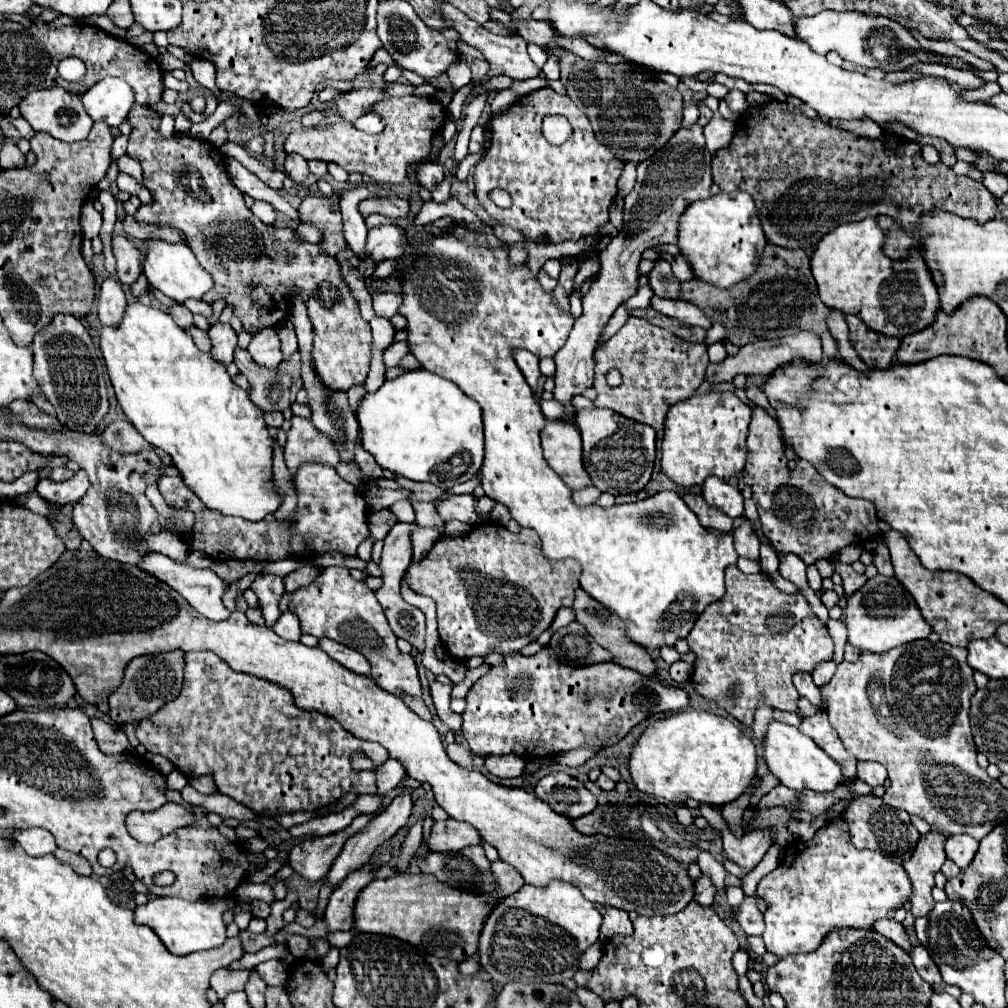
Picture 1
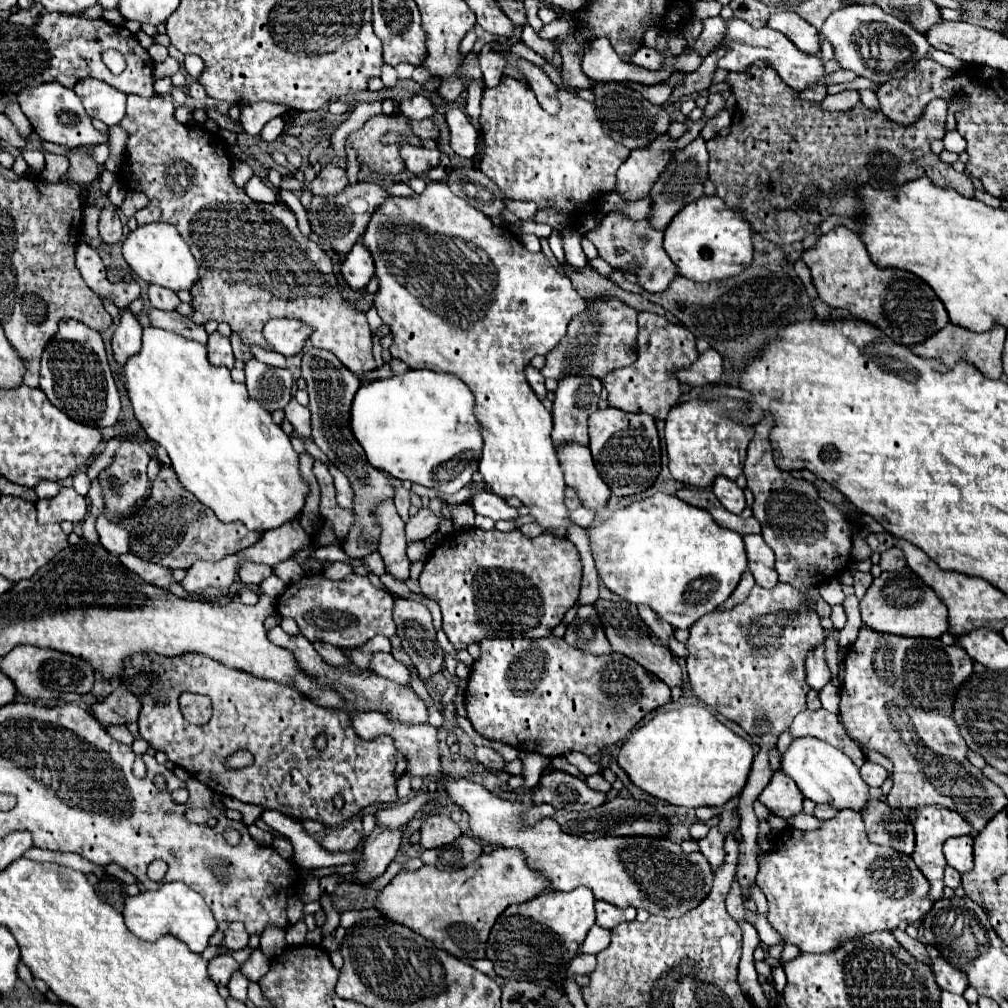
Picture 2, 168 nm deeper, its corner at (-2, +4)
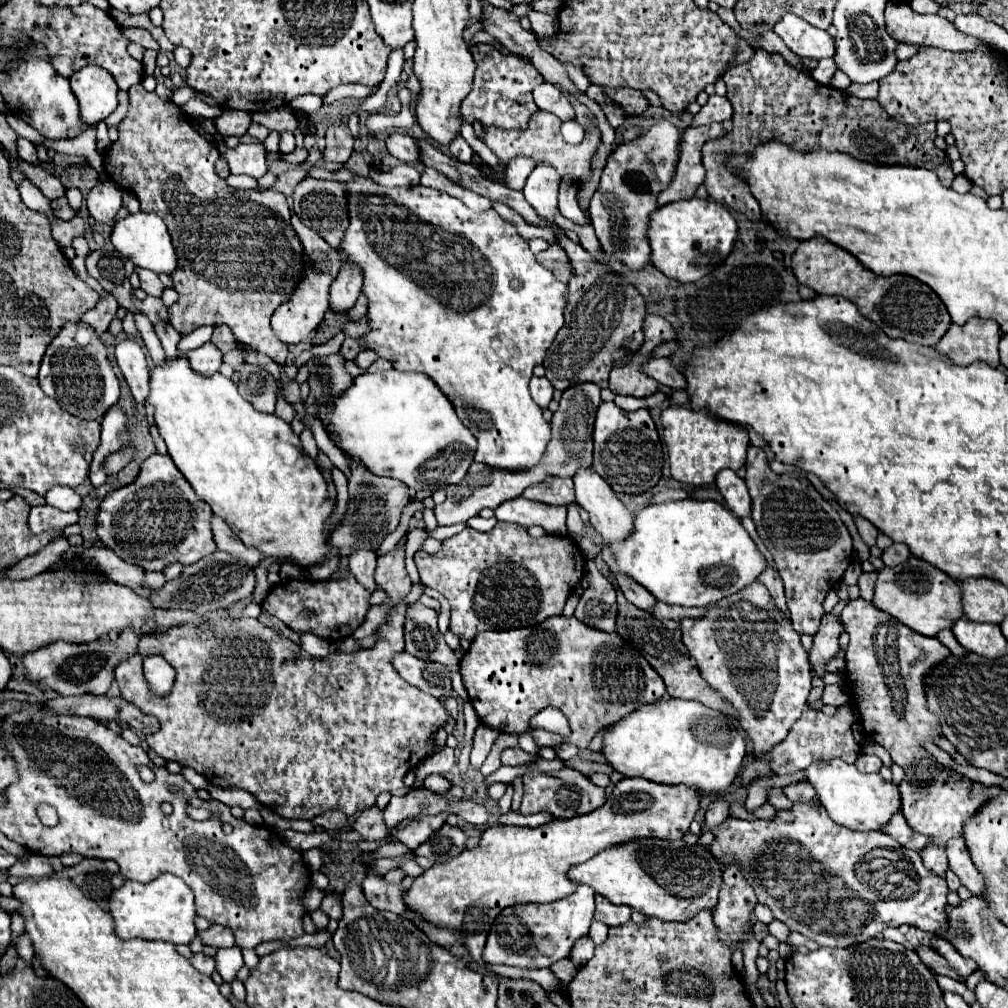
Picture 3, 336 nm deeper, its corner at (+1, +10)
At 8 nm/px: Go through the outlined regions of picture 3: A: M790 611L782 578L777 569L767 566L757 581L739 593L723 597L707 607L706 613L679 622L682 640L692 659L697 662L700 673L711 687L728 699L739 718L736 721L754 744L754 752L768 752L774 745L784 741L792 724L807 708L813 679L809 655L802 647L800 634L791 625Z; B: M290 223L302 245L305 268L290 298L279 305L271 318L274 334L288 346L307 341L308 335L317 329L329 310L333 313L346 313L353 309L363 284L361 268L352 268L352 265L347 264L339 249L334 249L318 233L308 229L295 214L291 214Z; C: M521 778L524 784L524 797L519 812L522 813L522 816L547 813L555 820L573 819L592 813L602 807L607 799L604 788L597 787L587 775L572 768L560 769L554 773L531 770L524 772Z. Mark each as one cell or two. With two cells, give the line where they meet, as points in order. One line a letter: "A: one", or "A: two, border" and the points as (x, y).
A: two, border (757, 580), (767, 589), (775, 606), (788, 618)
B: two, border (344, 261), (329, 286), (329, 309)
C: one

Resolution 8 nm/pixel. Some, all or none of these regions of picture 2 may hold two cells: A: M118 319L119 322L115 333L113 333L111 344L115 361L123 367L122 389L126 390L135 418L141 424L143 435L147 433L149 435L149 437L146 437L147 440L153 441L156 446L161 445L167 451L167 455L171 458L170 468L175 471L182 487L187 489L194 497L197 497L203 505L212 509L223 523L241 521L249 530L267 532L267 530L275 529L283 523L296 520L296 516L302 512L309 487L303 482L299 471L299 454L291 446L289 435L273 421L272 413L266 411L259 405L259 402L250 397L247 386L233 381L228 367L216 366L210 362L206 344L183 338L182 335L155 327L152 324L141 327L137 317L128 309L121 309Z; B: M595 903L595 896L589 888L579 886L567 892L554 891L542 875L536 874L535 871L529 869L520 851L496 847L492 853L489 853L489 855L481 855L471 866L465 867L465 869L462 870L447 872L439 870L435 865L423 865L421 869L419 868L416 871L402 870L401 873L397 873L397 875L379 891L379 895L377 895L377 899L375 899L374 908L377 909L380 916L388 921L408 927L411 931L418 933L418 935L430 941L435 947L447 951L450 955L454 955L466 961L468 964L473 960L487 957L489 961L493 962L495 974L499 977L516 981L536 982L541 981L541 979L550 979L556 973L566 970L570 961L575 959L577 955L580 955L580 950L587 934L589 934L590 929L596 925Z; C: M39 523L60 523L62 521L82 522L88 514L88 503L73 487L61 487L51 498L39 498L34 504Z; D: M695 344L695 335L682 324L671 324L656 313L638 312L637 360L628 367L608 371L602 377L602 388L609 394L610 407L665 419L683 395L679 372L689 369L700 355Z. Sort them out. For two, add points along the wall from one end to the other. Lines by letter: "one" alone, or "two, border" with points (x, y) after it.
A: two, border (142, 327), (139, 349), (131, 354), (123, 362), (123, 365)
B: two, border (550, 889), (522, 902), (512, 903), (494, 921), (485, 942), (486, 956)
C: one
D: one

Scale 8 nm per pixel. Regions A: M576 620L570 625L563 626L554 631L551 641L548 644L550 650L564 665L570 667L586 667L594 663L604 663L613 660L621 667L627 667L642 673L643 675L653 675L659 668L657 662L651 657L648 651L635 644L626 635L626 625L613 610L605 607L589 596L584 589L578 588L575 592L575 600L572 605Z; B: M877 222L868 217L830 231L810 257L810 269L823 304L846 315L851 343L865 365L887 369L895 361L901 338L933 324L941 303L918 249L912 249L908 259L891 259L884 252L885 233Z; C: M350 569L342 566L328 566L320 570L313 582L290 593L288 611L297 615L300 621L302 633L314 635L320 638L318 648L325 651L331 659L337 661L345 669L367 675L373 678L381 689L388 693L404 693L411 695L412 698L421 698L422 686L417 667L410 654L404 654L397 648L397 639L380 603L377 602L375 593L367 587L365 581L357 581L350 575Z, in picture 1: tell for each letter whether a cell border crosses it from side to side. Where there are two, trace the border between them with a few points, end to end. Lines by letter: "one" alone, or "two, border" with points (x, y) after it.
A: two, border (576, 621), (583, 625), (612, 659)
B: two, border (846, 316), (854, 314), (873, 330), (900, 338)
C: two, border (320, 638), (322, 636), (332, 638), (358, 650), (370, 663), (370, 675)

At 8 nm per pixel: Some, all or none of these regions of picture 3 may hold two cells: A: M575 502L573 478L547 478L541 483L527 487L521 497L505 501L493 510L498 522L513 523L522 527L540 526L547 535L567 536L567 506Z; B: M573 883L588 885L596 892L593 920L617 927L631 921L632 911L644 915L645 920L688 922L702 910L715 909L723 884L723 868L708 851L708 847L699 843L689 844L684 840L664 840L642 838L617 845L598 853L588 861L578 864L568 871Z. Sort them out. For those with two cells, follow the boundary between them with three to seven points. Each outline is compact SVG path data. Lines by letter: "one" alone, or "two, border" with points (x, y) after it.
A: two, border (521, 497), (544, 502), (566, 506)
B: two, border (597, 894), (605, 896), (615, 904), (625, 904), (632, 910)

